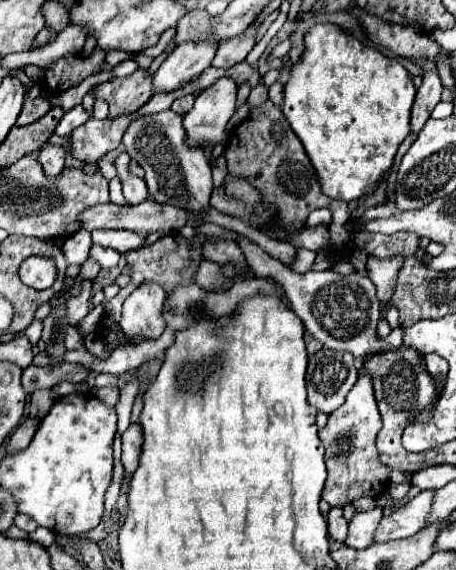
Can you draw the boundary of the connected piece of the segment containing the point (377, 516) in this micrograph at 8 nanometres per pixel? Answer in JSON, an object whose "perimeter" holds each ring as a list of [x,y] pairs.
{"perimeter":[[[375,507],[371,511],[357,513],[353,521],[349,523],[349,533],[347,533],[347,547],[353,549],[365,549],[375,543],[375,529],[383,517],[383,509]]]}

